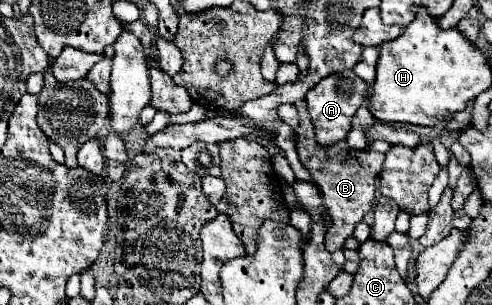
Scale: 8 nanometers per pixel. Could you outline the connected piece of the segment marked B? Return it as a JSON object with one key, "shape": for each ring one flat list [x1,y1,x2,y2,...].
{"shape":[[302,109,298,111,298,121,300,127,294,131,294,141,296,141,296,153,300,157,300,163,310,171,314,181,318,183,324,205,328,207,328,213,332,217,332,227,328,229,324,237,324,247,334,253,342,249,344,241,354,233,356,223,364,219,364,215,370,211,374,199,376,199,376,181,382,171,384,155,370,151,370,149,352,149,348,147,346,141,340,141,332,147,320,147,312,139,312,123,308,123,308,111]]}

